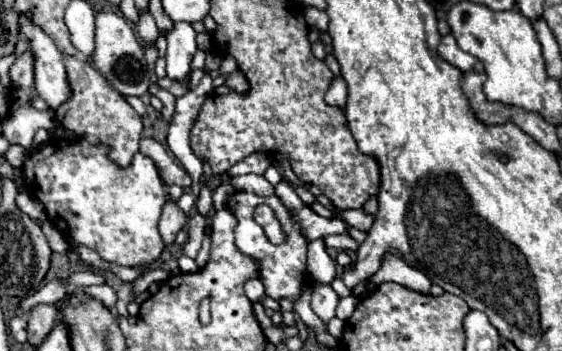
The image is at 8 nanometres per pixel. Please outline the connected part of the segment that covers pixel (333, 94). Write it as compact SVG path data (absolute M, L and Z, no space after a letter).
M342 76L332 78L332 84L330 84L328 92L326 92L326 102L344 108L344 104L346 104L346 82L344 82Z

